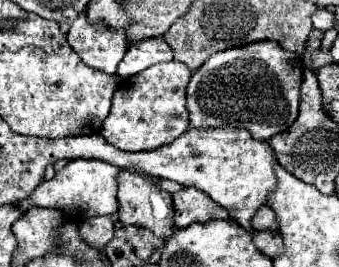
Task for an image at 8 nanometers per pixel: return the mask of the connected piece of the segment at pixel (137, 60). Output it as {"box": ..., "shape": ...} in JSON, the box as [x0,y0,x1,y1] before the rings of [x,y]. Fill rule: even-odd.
{"box":[118,38,172,78],"shape":[[[152,38],[152,40],[142,40],[134,46],[128,48],[126,56],[118,64],[118,74],[122,78],[130,78],[144,68],[158,64],[158,62],[170,62],[172,60],[172,50],[164,42],[164,38]]]}

